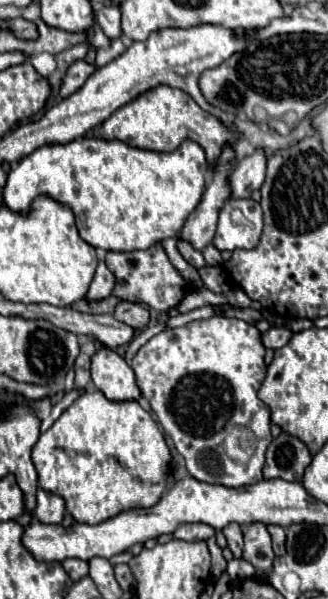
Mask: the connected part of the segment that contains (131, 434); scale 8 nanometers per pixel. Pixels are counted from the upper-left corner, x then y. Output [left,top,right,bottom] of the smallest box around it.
[33,389,171,525]

